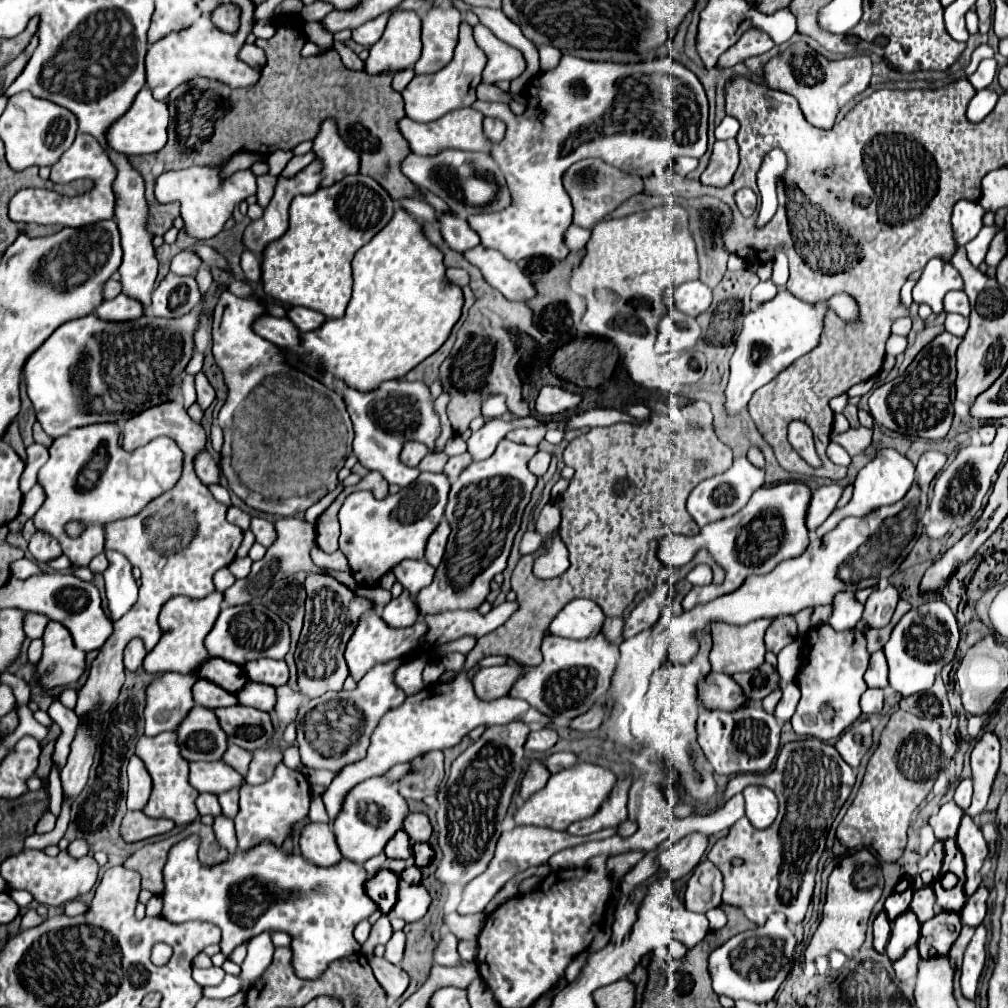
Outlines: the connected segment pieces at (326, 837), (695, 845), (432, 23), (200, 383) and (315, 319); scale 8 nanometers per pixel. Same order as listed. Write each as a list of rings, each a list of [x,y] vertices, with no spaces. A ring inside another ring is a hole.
[[[306,824],[300,836],[300,850],[306,860],[316,866],[334,866],[342,860],[334,832],[328,824]]]
[[[688,834],[686,838],[682,838],[670,850],[664,850],[656,858],[660,874],[668,874],[672,880],[684,878],[700,862],[706,846],[708,846],[708,836]]]
[[[450,6],[446,10],[440,8],[430,8],[428,14],[422,18],[422,56],[416,62],[416,74],[434,74],[442,70],[454,54],[454,46],[458,44],[458,26],[460,26],[460,12],[458,8]]]
[[[202,372],[196,374],[196,394],[198,394],[198,406],[202,410],[206,410],[214,400],[214,388],[208,384],[208,380]]]
[[[292,308],[288,312],[288,318],[296,324],[296,328],[304,334],[304,332],[310,332],[310,330],[316,330],[318,326],[322,326],[322,322],[326,320],[324,314],[318,314],[316,310],[310,310],[310,308]]]

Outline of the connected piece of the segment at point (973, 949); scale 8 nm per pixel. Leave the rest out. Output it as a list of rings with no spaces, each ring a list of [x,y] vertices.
[[[978,926],[974,938],[970,940],[964,952],[964,964],[962,964],[962,976],[960,976],[960,990],[968,1000],[974,1000],[978,978],[984,970],[984,962],[986,962],[984,942],[986,942],[986,928]]]

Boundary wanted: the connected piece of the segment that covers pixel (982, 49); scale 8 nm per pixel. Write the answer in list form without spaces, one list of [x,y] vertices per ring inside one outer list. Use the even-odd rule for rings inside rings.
[[[978,46],[976,50],[974,50],[974,54],[972,54],[972,60],[970,60],[970,64],[966,66],[966,74],[970,76],[976,68],[978,68],[978,64],[984,60],[984,58],[994,58],[994,50],[990,48],[990,46]]]

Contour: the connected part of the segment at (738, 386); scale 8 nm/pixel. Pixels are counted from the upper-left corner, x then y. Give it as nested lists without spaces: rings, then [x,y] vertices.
[[[780,288],[774,300],[758,306],[744,318],[744,326],[736,342],[736,352],[730,360],[730,380],[726,386],[726,408],[730,414],[736,414],[742,406],[746,406],[752,394],[760,386],[774,380],[778,372],[786,370],[786,366],[818,346],[824,316],[824,304],[802,302],[786,288]]]

